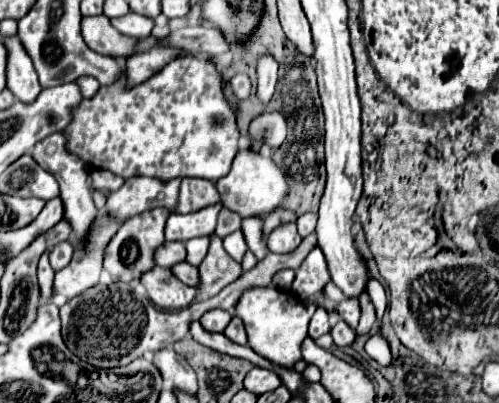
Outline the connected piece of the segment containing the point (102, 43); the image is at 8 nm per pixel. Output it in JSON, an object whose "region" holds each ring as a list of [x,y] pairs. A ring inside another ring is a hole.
{"region":[[[106,16],[82,18],[84,42],[98,54],[110,58],[130,58],[136,52],[136,38],[120,34]]]}

